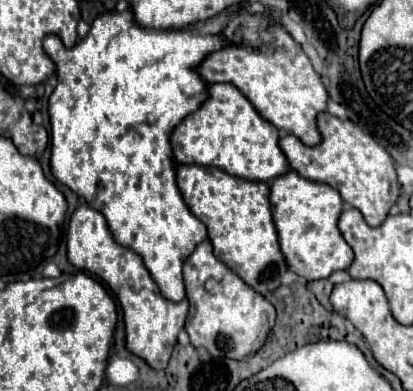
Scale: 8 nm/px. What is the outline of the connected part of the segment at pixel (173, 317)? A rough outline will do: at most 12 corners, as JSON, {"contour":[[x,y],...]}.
{"contour":[[91,206],[69,220],[69,262],[107,282],[127,348],[167,366],[189,302],[167,300],[143,258]]}

